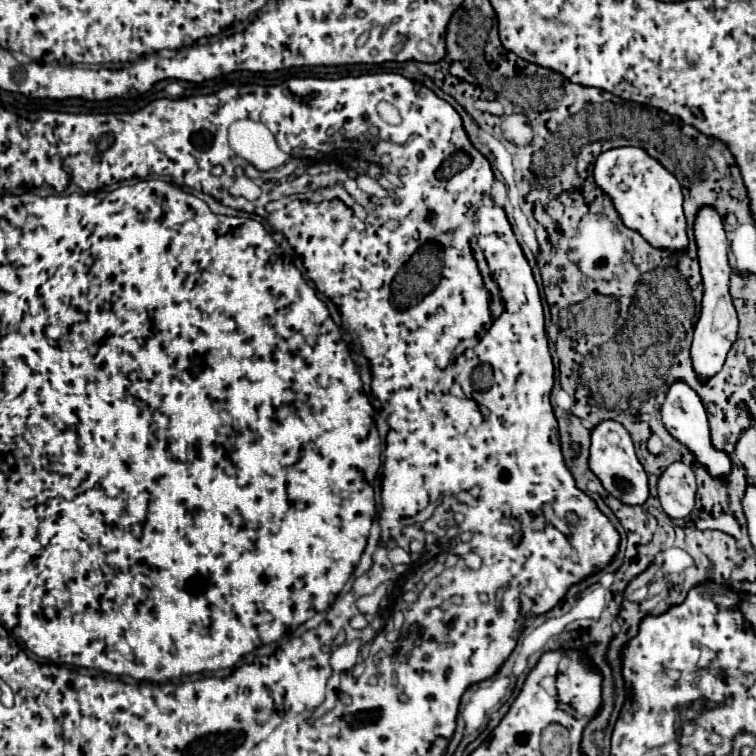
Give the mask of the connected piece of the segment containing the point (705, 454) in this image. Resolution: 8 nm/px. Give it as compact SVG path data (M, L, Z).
M676 381L668 395L666 395L666 401L662 405L662 421L666 425L666 429L670 431L670 435L674 439L678 439L684 447L688 447L688 451L694 455L694 459L706 467L706 471L726 483L728 481L728 475L732 471L732 459L726 451L718 451L714 445L712 445L712 439L710 439L710 427L708 427L708 419L706 419L706 409L700 401L700 397L682 381Z

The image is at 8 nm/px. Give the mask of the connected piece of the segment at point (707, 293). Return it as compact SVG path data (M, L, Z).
M710 207L700 209L696 223L694 223L694 235L696 235L696 245L698 245L698 259L700 259L700 271L704 279L704 299L702 299L702 315L696 323L694 331L694 341L692 341L692 367L698 375L700 383L706 383L712 379L724 365L726 353L730 351L730 345L736 341L736 331L738 331L738 317L736 309L732 305L730 297L730 265L728 265L728 239L726 231L722 225L722 219L718 213Z

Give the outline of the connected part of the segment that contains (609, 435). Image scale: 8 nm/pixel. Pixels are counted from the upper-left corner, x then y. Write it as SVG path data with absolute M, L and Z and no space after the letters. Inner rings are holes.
M602 421L592 429L590 469L600 479L604 489L626 505L644 505L648 499L648 475L636 457L632 437L618 421Z

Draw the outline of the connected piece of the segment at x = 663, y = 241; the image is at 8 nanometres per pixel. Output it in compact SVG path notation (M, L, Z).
M618 147L604 151L594 165L594 179L598 187L614 201L626 227L638 231L652 247L686 253L686 217L682 211L682 191L672 173L654 161L644 149Z

